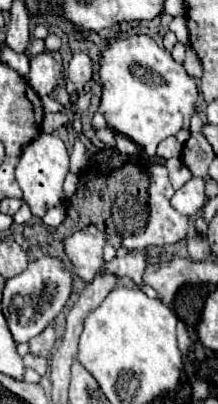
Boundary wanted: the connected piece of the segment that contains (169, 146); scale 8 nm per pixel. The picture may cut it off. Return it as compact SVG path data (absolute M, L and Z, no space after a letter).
M168 137L166 141L162 141L162 145L158 145L158 157L160 159L172 159L172 157L180 157L182 153L182 143L178 143L176 137Z

